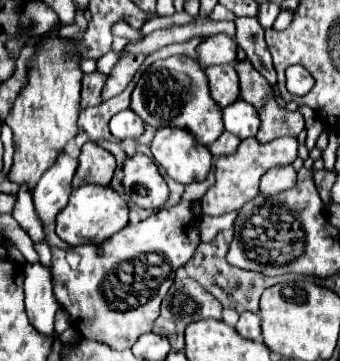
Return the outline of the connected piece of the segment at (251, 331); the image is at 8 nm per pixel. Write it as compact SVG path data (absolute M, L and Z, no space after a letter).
M245 311L245 313L241 313L241 319L235 329L239 331L239 335L243 335L247 339L259 339L261 337L261 317L257 313Z

